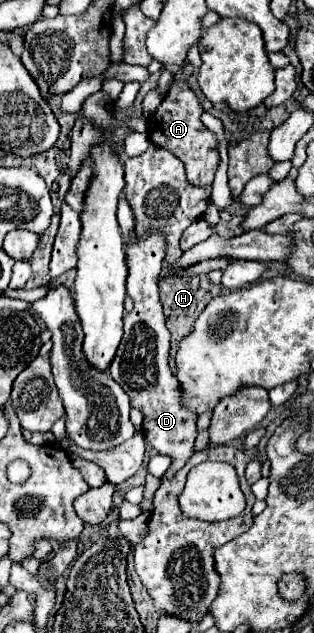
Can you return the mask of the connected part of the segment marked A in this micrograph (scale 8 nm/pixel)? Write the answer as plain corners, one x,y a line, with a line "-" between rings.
177,80
171,86
169,94
159,104
157,112
149,118
149,140
153,144
169,150
171,154
175,154
185,164
187,180
193,186
205,188
205,186
213,184
213,176
217,172
219,142
217,142
215,134
201,122
201,114
203,114
203,108
201,108
197,96
193,94
193,90
185,82

